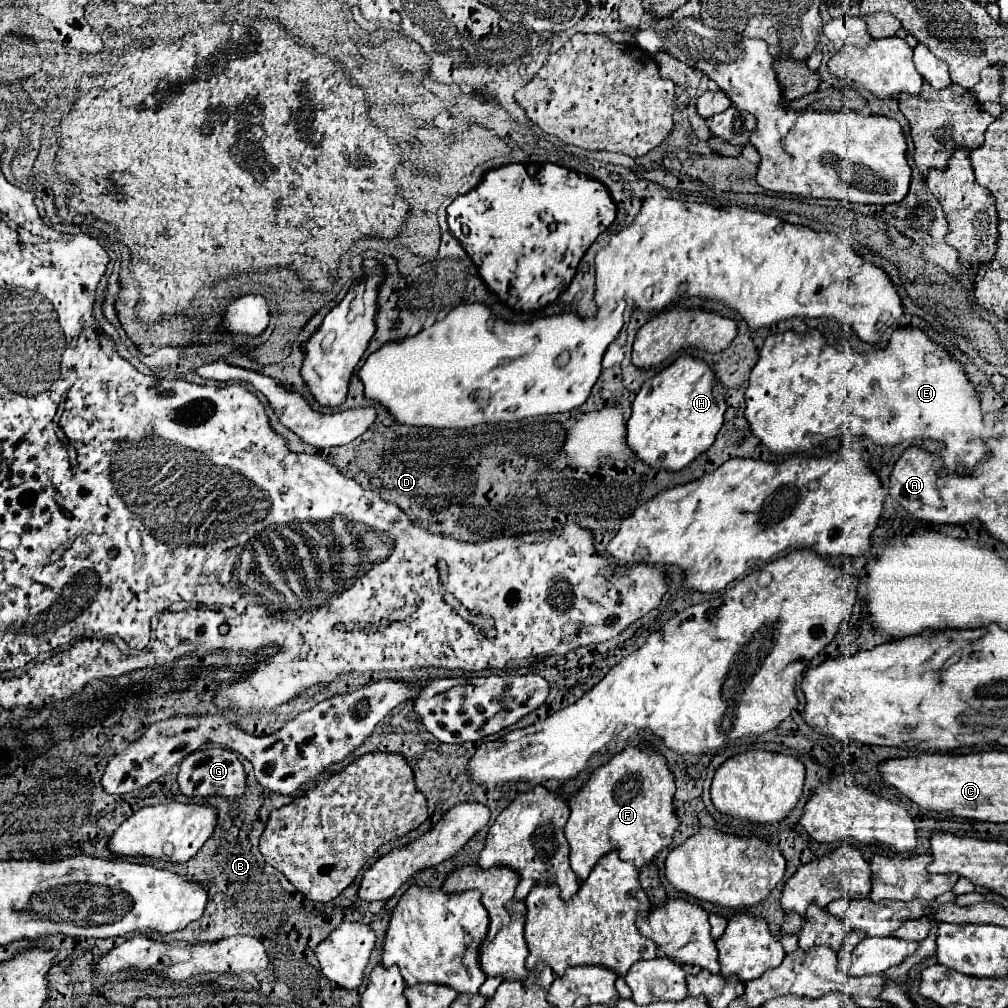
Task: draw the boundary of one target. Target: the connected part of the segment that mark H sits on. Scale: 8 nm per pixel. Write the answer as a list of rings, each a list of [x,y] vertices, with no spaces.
[[[679,356],[637,392],[627,422],[627,444],[643,464],[679,472],[711,448],[723,426],[725,410],[725,388],[713,370],[703,360]]]

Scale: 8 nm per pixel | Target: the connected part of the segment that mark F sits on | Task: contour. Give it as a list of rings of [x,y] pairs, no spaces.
[[[627,746],[623,752],[615,754],[605,766],[597,768],[591,780],[571,800],[569,804],[571,816],[565,824],[565,836],[571,846],[569,860],[577,878],[585,882],[593,870],[593,864],[597,864],[609,850],[617,846],[619,846],[619,858],[633,862],[637,870],[643,870],[647,864],[651,864],[663,848],[669,848],[673,844],[673,834],[679,828],[679,818],[673,810],[673,794],[675,794],[673,774],[659,752]]]

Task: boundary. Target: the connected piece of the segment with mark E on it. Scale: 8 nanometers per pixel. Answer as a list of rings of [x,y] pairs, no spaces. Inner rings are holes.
[[[913,328],[895,330],[885,350],[871,353],[853,349],[839,352],[813,330],[805,336],[799,336],[793,330],[769,336],[759,352],[755,368],[751,370],[745,402],[745,418],[751,432],[773,454],[807,452],[841,434],[865,436],[877,446],[895,446],[907,440],[937,442],[943,448],[953,450],[957,464],[965,466],[967,470],[975,468],[975,464],[987,452],[987,446],[981,440],[983,414],[977,392],[973,390],[959,362],[955,362],[941,346],[931,342],[927,334]]]

